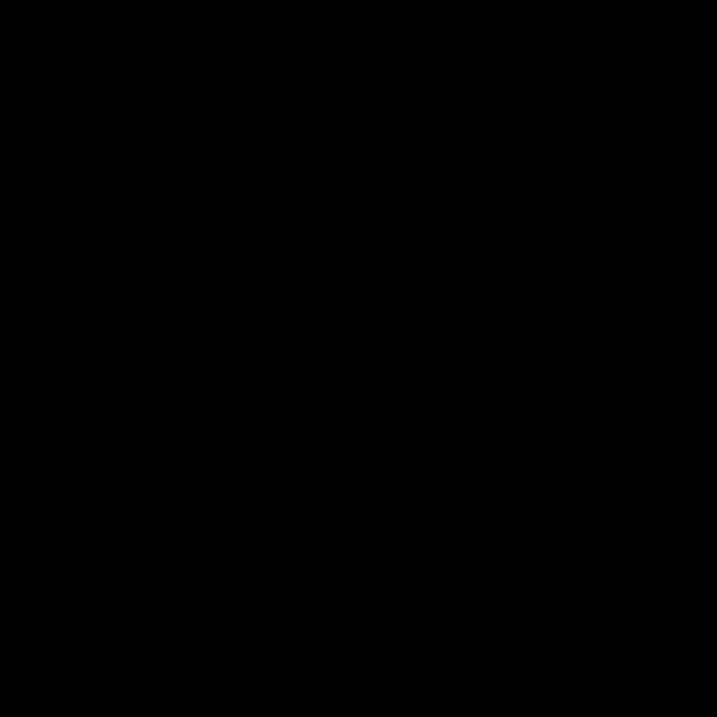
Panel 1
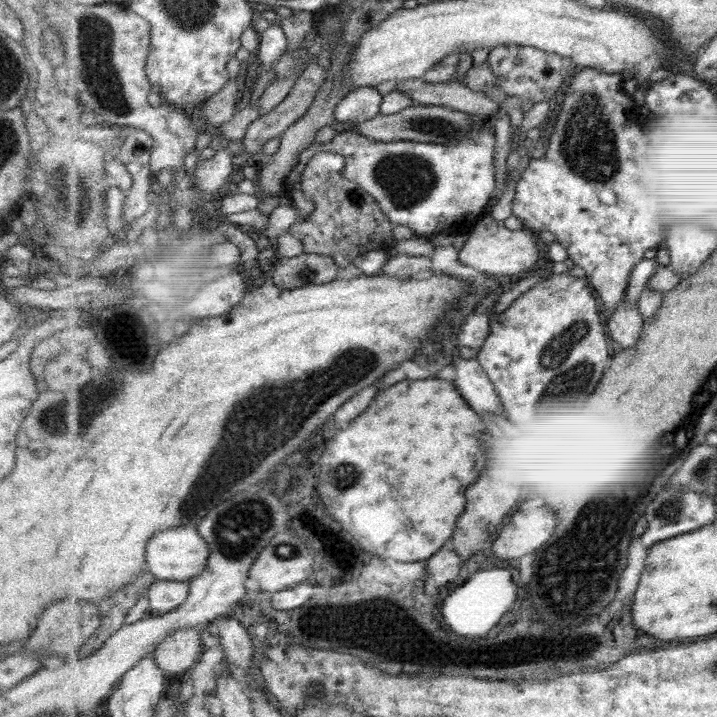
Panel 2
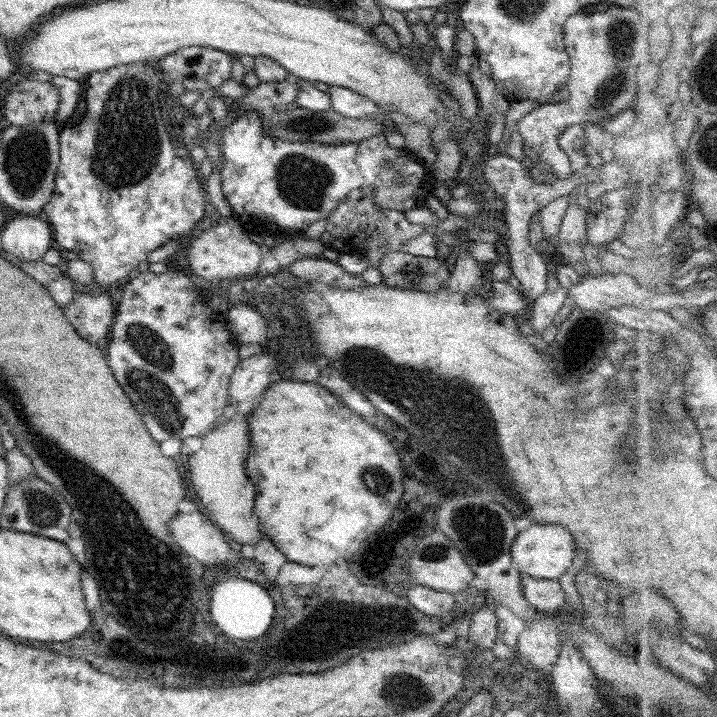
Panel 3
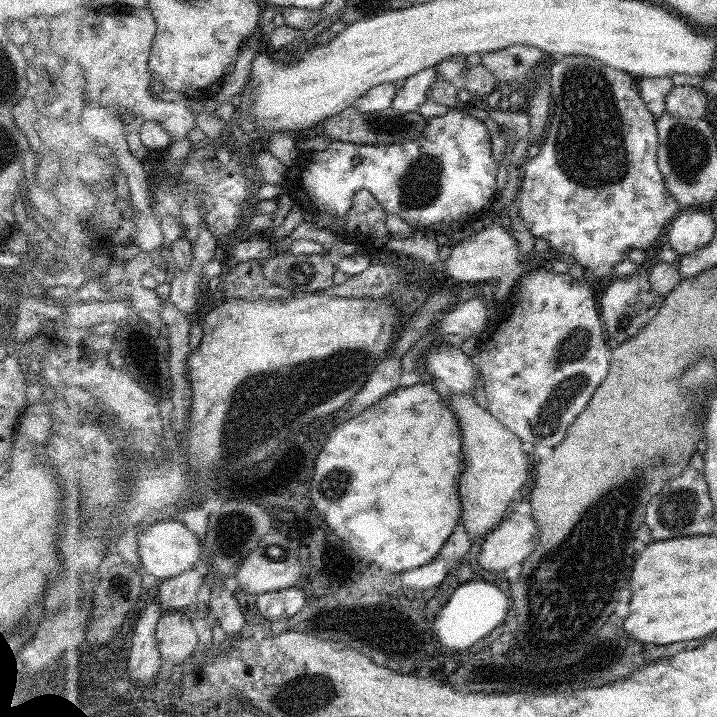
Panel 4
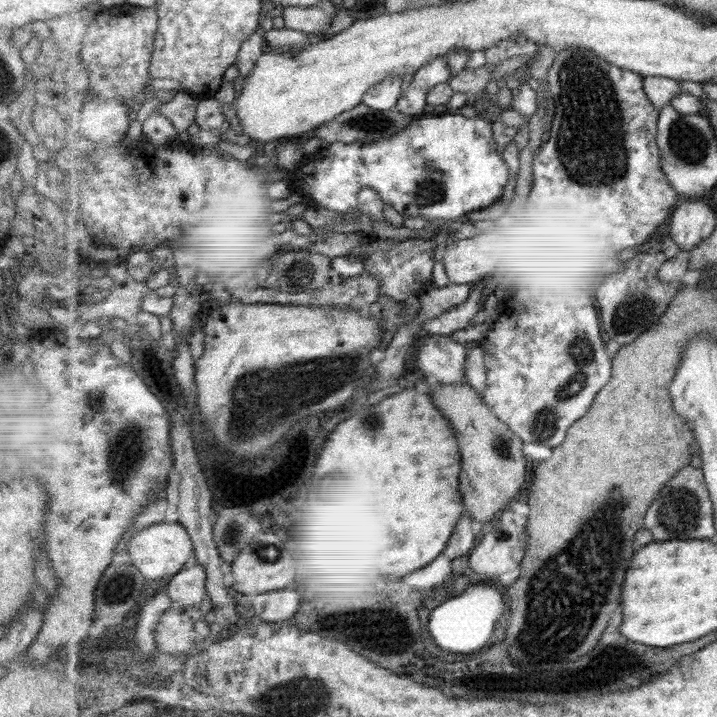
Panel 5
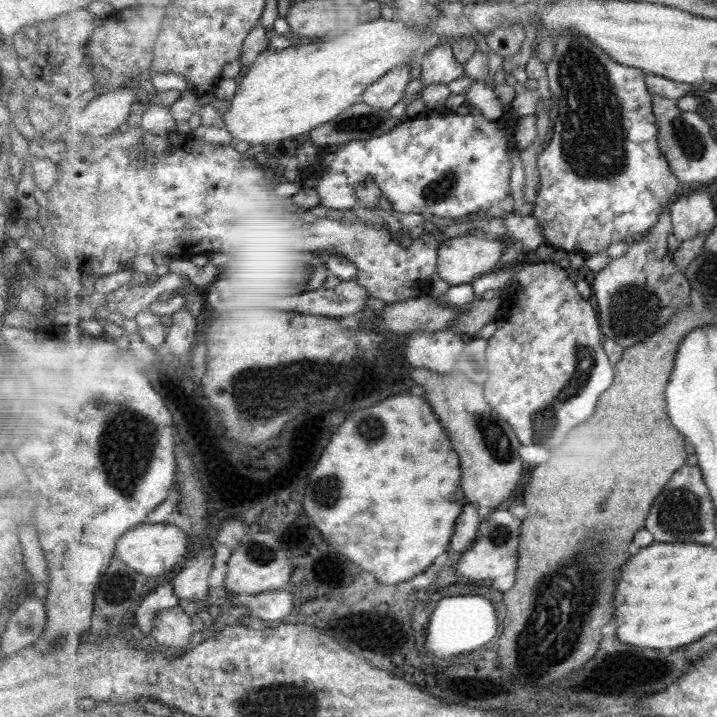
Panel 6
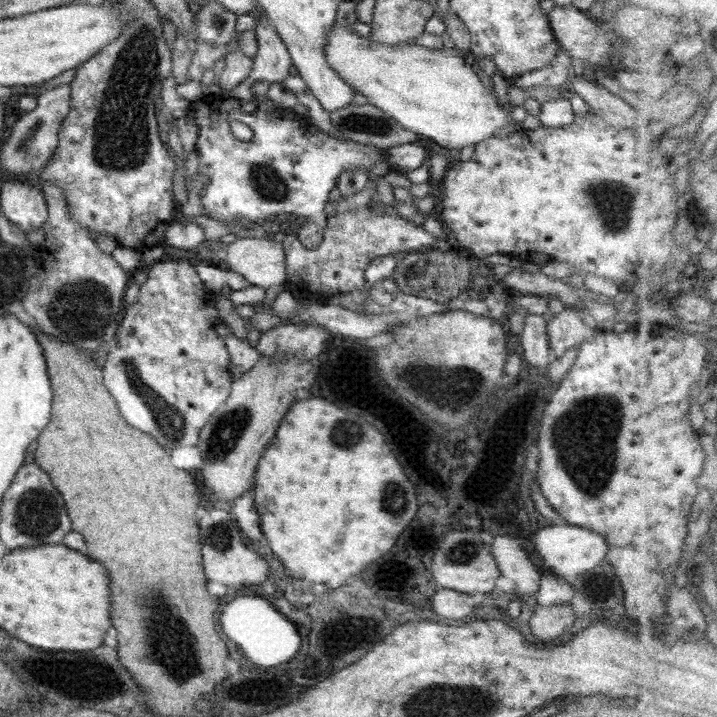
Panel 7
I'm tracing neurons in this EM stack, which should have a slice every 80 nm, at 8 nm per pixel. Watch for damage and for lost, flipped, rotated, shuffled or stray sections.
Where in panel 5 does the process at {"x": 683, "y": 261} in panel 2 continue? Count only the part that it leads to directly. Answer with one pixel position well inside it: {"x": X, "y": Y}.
{"x": 693, "y": 222}

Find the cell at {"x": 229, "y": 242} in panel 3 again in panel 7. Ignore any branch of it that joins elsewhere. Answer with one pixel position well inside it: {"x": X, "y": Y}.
{"x": 259, "y": 260}

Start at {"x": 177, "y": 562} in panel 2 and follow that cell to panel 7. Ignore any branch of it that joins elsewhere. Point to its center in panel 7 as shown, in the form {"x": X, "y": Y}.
{"x": 565, "y": 550}

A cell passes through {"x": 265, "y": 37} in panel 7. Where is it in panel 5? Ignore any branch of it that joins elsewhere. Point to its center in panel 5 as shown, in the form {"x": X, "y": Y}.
{"x": 413, "y": 102}

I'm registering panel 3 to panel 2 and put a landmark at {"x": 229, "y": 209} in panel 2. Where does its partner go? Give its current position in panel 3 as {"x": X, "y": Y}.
{"x": 487, "y": 209}

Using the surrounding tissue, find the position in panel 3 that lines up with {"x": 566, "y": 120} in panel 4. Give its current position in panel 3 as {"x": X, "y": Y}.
{"x": 150, "y": 120}

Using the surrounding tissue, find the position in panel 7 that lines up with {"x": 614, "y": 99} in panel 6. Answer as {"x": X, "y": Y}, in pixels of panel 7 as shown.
{"x": 102, "y": 99}

